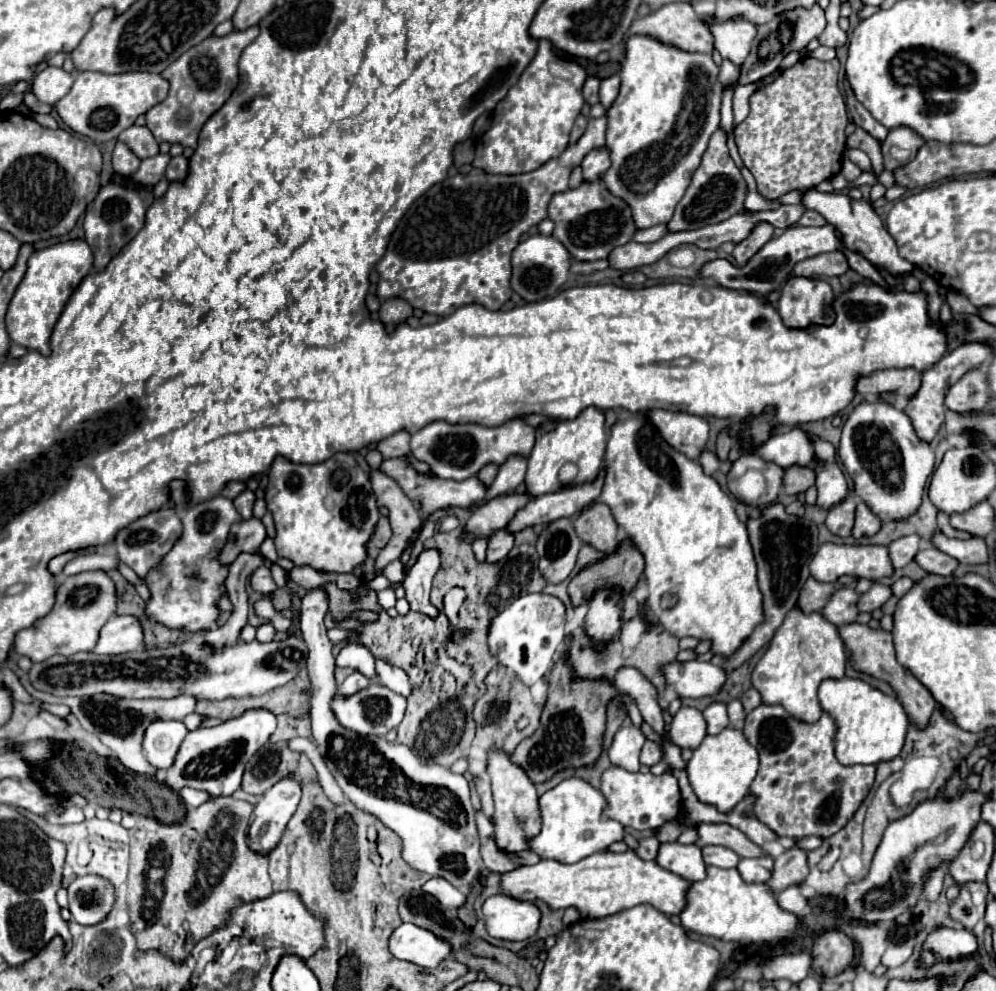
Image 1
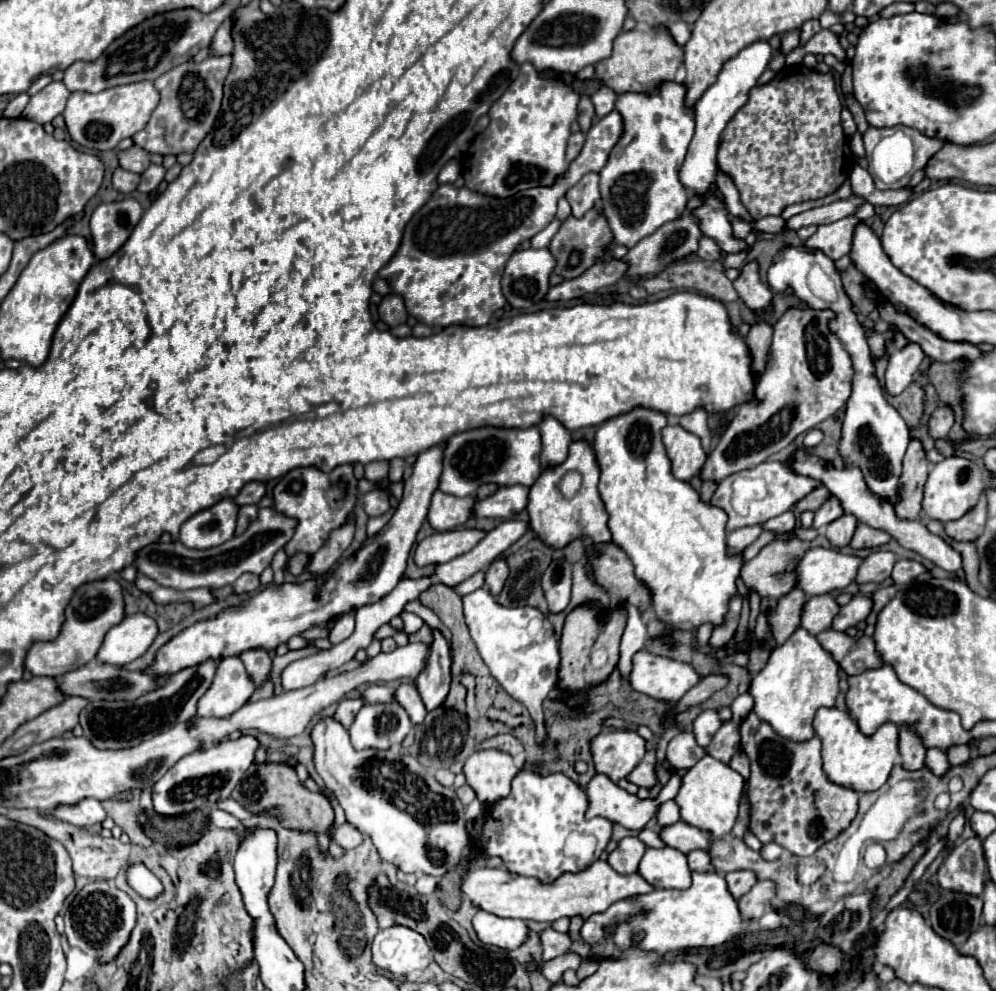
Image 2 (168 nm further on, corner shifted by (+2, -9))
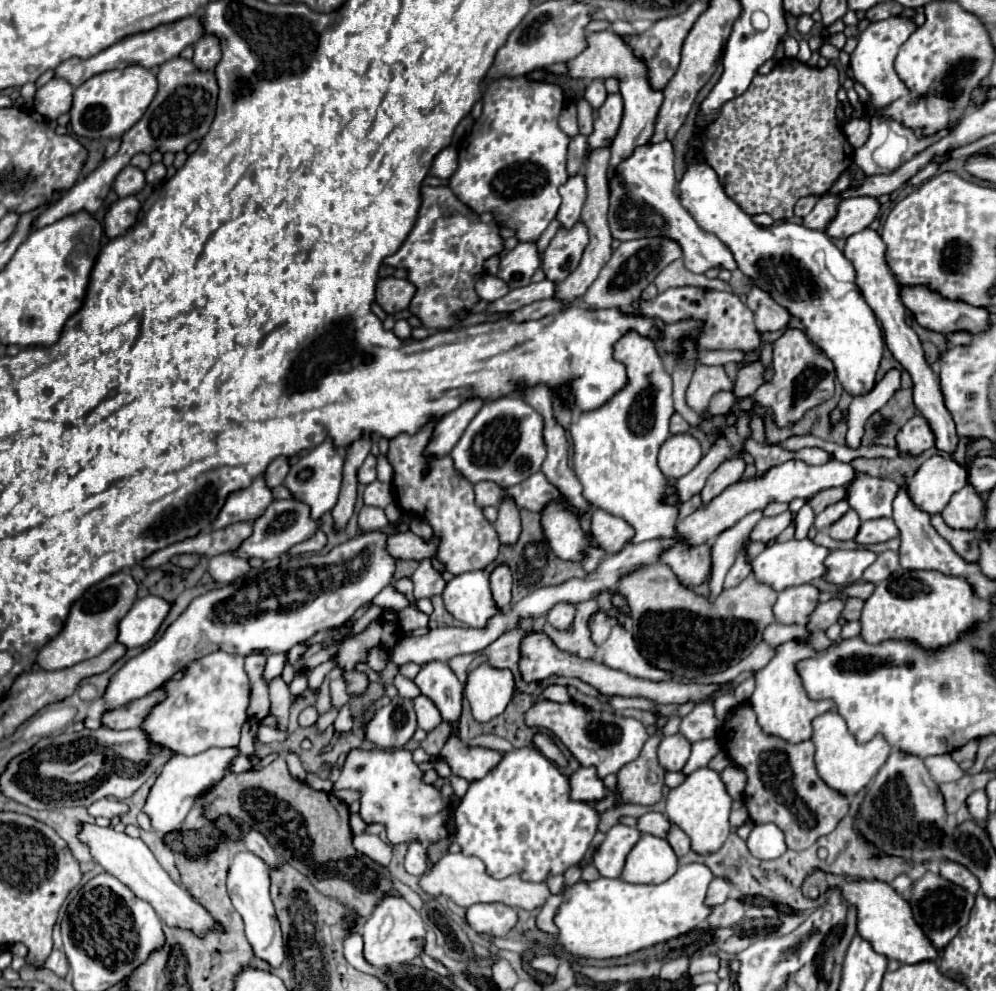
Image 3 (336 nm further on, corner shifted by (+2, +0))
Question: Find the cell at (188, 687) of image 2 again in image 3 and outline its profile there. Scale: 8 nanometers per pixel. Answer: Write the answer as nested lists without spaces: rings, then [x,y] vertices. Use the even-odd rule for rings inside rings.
[[[156,688],[148,696],[132,702],[130,706],[126,706],[122,710],[106,712],[102,716],[102,724],[108,726],[108,728],[112,728],[112,730],[138,728],[138,722],[142,722],[142,718],[146,716],[146,710],[150,710],[150,706],[154,706],[154,702],[158,702],[158,698],[162,698],[162,688]]]

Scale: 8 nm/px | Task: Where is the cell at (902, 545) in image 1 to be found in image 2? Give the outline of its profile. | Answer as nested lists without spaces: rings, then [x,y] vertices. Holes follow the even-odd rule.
[[[876,551],[866,557],[866,563],[858,569],[856,583],[884,583],[890,579],[898,555],[892,551]]]

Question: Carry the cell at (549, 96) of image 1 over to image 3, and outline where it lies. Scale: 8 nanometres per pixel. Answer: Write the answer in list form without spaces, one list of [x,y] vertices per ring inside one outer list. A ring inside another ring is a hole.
[[[524,76],[500,78],[486,86],[482,104],[482,116],[474,122],[470,138],[466,138],[460,146],[458,168],[450,176],[448,186],[472,212],[490,212],[498,226],[512,228],[520,242],[538,242],[558,212],[558,188],[568,180],[566,148],[570,138],[558,128],[558,114],[564,106],[564,92],[554,84],[530,82]]]

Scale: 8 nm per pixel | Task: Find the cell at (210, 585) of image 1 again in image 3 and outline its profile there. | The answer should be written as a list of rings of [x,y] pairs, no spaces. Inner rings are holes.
[[[258,476],[246,490],[230,494],[226,506],[220,510],[212,528],[218,530],[236,522],[254,522],[266,512],[266,508],[272,502],[274,502],[272,488],[266,484],[264,476]]]

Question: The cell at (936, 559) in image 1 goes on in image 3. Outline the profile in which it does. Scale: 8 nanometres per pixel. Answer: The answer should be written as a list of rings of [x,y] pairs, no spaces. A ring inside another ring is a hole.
[[[886,550],[882,554],[878,554],[878,558],[874,560],[874,564],[870,564],[864,574],[862,574],[862,580],[864,582],[880,582],[882,578],[888,578],[894,570],[898,568],[898,554],[892,552],[892,550]]]

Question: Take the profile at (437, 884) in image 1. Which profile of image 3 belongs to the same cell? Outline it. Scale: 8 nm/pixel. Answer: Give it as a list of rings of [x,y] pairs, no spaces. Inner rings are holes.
[[[418,840],[408,844],[408,852],[406,852],[404,864],[406,864],[406,870],[410,874],[414,874],[414,876],[418,876],[418,874],[422,874],[422,870],[426,870],[426,866],[428,866],[426,848]]]

